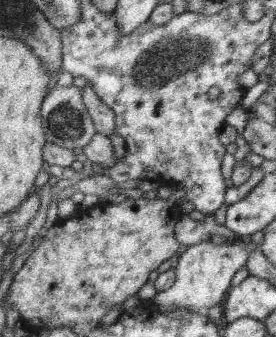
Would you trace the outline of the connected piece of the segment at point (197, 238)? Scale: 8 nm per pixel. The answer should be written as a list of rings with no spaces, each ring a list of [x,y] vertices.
[[[182,215],[176,229],[174,229],[174,236],[180,245],[196,245],[202,241],[210,240],[211,235],[226,237],[228,243],[240,240],[240,237],[226,228],[226,225],[216,223],[214,215],[207,215],[206,219],[201,222],[193,221],[188,215]]]

